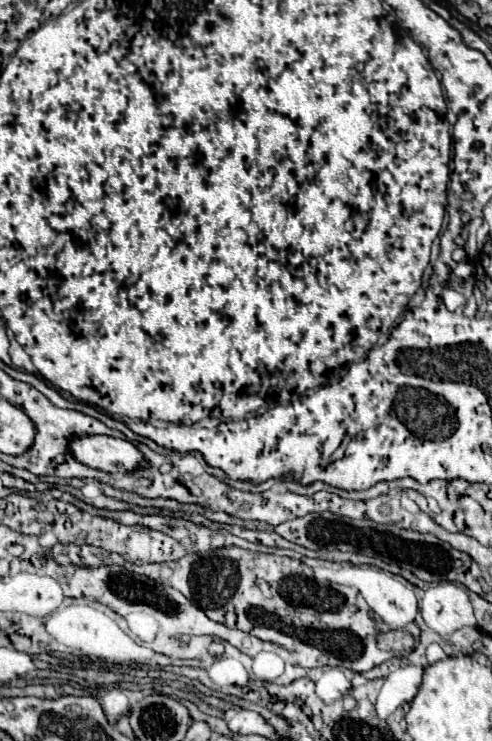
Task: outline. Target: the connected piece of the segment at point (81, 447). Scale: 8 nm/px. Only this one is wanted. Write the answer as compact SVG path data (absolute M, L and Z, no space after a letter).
M70 435L68 451L80 463L112 475L132 471L144 463L142 453L130 441L108 435Z

